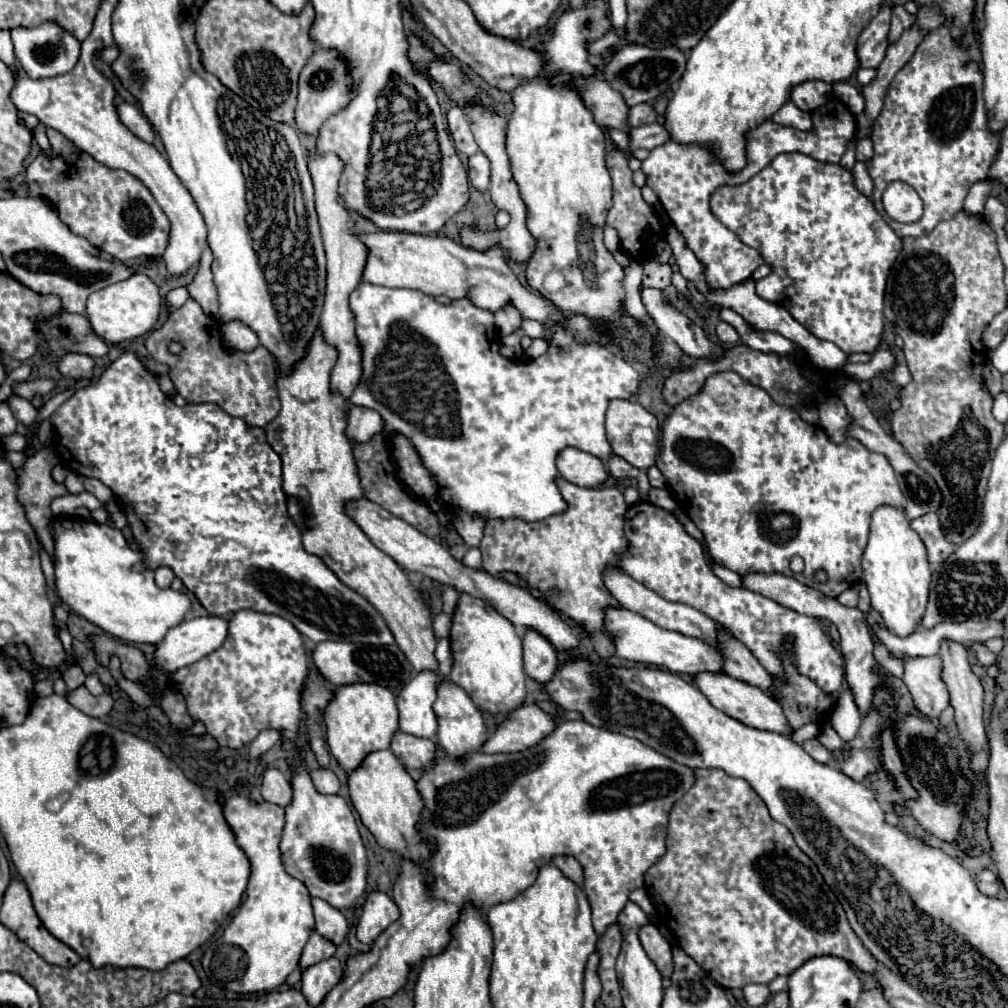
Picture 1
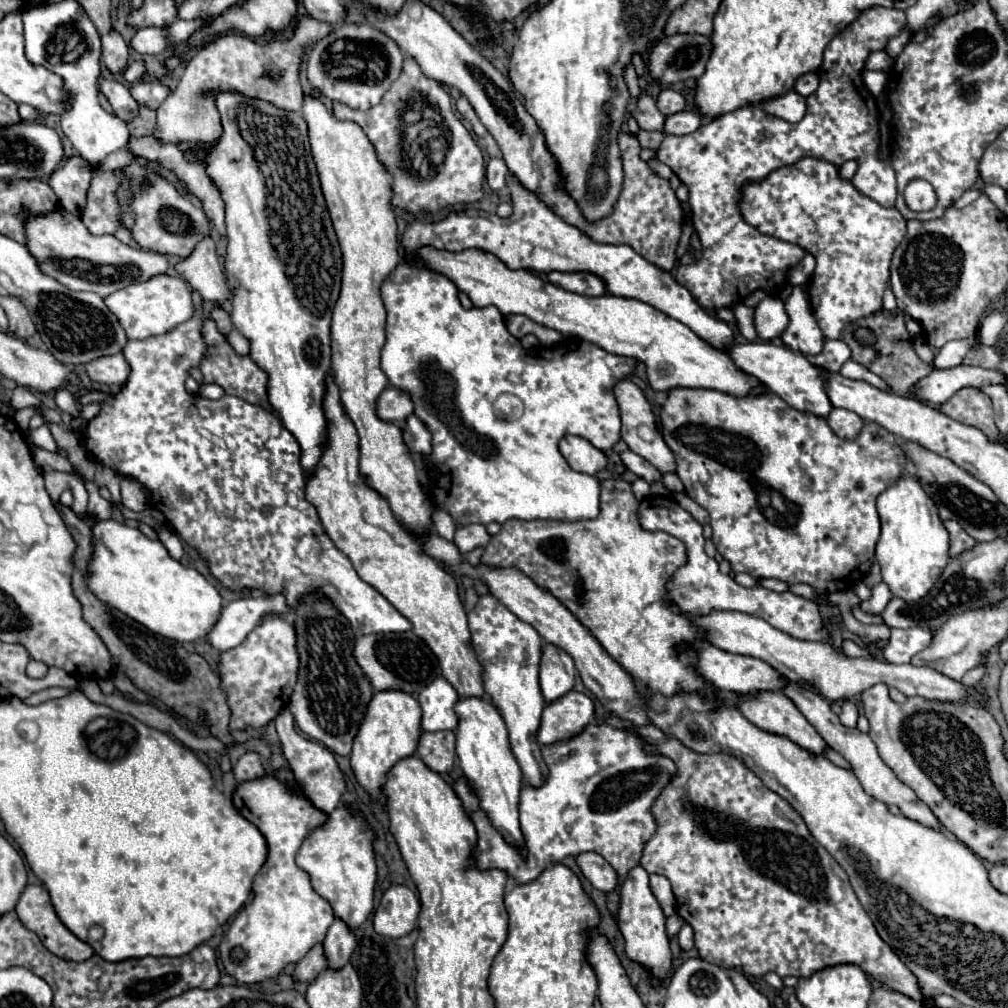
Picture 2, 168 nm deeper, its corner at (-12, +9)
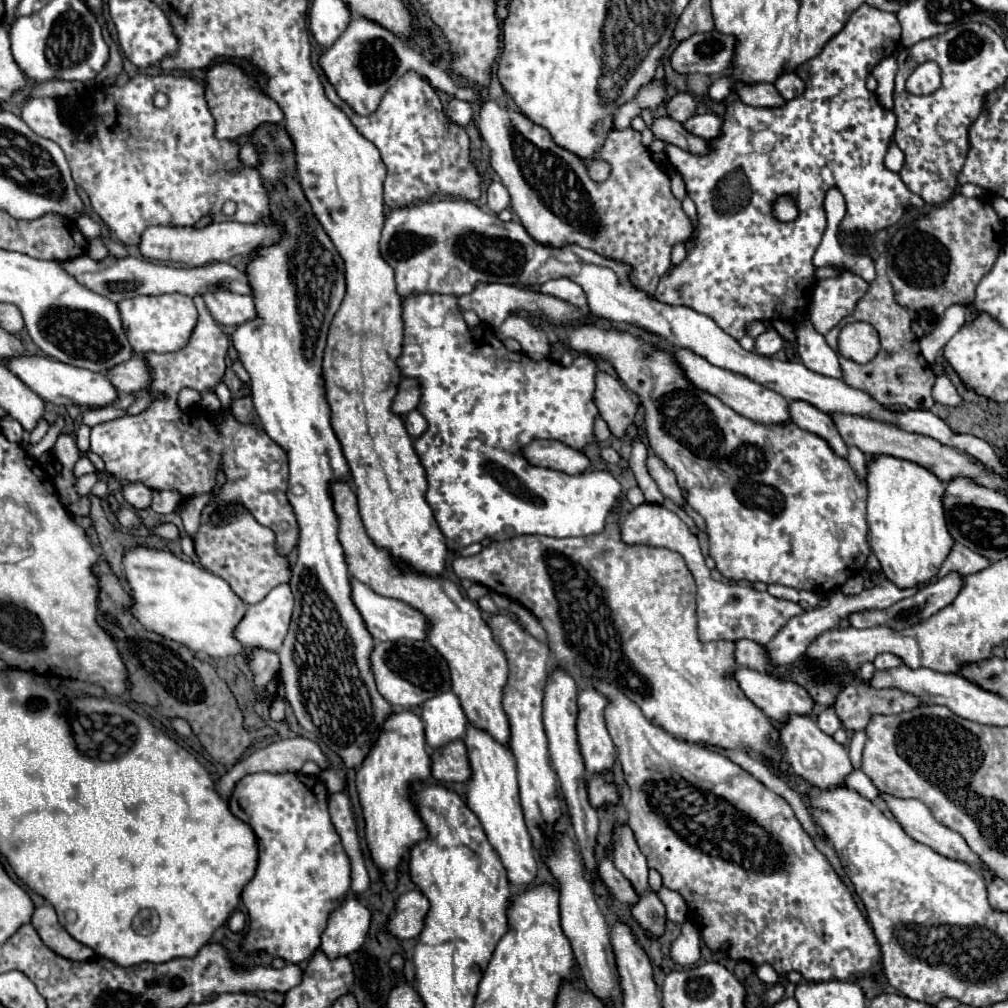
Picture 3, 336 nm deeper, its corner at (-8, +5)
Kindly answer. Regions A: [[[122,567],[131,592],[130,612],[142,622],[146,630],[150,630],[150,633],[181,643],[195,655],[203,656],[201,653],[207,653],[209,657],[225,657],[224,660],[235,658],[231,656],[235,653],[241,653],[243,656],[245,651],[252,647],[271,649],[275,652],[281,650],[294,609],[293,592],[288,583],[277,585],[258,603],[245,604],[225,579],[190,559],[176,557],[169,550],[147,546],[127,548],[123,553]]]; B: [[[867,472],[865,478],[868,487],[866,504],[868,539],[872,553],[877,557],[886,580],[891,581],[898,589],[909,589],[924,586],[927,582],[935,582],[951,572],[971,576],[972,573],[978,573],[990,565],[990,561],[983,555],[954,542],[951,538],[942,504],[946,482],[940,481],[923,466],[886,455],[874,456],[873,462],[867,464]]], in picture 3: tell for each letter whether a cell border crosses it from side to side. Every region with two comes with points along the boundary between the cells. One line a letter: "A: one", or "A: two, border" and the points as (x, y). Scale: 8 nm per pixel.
A: two, border (246, 604), (245, 611), (232, 632), (233, 637), (245, 650)
B: two, border (954, 542), (943, 562), (932, 581)

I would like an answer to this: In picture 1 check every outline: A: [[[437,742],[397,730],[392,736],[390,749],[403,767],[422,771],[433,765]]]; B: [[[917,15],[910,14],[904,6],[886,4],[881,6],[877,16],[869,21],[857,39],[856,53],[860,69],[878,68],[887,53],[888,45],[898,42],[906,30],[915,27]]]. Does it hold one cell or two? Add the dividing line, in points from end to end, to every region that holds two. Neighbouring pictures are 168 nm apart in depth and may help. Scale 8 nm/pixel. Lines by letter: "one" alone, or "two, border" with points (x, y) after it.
A: one
B: two, border (891, 6), (889, 29), (886, 36), (888, 44)

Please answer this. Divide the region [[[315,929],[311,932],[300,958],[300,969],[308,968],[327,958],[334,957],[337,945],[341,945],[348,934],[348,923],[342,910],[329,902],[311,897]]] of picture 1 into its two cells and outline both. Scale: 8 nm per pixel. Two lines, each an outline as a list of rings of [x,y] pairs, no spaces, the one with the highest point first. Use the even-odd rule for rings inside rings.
[[[311,897],[310,901],[314,914],[314,931],[318,931],[336,945],[341,945],[346,939],[349,928],[342,910],[331,906],[321,898]]]
[[[312,931],[305,949],[303,949],[299,968],[302,970],[312,966],[312,964],[334,957],[336,948],[337,945],[330,939],[325,938],[318,931]]]

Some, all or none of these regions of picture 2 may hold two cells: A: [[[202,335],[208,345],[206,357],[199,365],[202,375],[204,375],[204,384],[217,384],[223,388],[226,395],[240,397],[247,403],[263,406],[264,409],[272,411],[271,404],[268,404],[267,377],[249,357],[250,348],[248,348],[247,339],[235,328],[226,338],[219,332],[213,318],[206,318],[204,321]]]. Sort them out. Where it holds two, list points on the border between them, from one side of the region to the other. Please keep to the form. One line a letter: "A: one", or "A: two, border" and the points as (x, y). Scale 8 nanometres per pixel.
A: two, border (226, 338), (228, 344), (238, 354), (248, 354)

